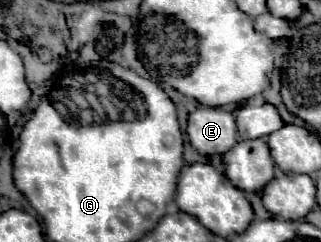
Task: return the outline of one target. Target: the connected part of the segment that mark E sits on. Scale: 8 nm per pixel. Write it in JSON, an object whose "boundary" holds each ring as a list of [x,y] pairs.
{"boundary":[[[198,107],[188,117],[186,129],[192,147],[200,155],[214,155],[226,153],[236,145],[236,125],[234,115],[220,107]]]}

